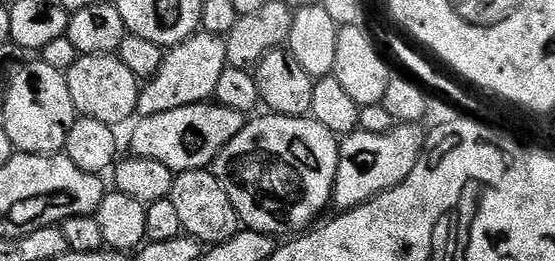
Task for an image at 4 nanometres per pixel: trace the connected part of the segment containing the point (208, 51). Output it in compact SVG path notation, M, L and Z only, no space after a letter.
M194 33L178 46L166 50L160 72L156 72L156 76L139 89L137 117L156 116L160 112L172 112L172 108L184 108L213 99L220 72L224 72L226 68L225 41L215 34Z

